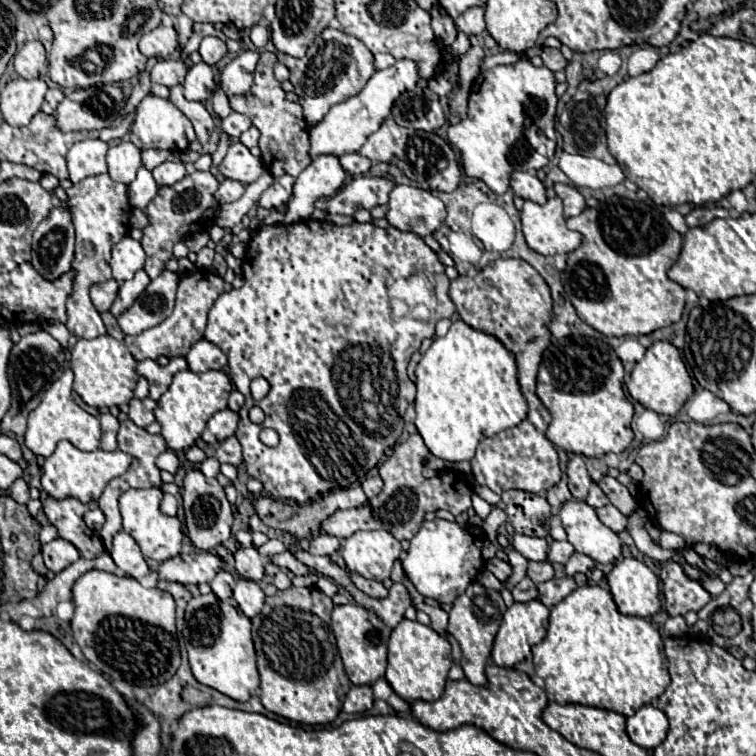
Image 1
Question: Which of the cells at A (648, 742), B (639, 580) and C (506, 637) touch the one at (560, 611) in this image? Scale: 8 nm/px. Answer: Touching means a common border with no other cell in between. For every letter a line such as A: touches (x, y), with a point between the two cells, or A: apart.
A: touches (639, 708)
B: touches (623, 612)
C: touches (545, 635)

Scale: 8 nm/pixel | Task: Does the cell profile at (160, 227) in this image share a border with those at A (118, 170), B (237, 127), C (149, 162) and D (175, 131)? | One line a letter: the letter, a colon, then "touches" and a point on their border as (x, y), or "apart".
A: apart
B: apart
C: apart
D: apart

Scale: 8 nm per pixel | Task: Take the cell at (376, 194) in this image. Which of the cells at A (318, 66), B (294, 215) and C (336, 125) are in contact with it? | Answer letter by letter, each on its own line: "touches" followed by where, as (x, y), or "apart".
A: apart
B: touches (328, 196)
C: apart

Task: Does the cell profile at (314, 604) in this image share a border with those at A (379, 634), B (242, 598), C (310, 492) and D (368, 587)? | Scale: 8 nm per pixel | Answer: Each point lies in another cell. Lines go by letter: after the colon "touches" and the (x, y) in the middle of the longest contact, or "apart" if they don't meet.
A: touches (337, 647)
B: touches (261, 609)
C: apart
D: apart

